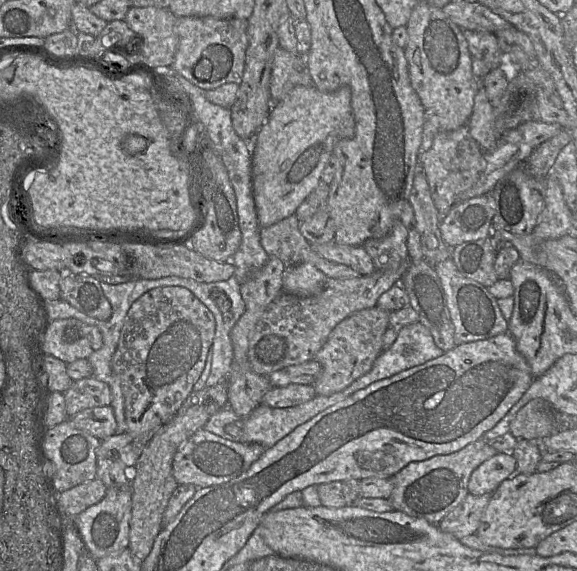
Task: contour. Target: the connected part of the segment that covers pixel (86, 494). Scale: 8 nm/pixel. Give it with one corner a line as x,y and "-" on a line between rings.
96,477
59,493
57,504
67,515
76,517
88,507
100,502
106,492
106,485

